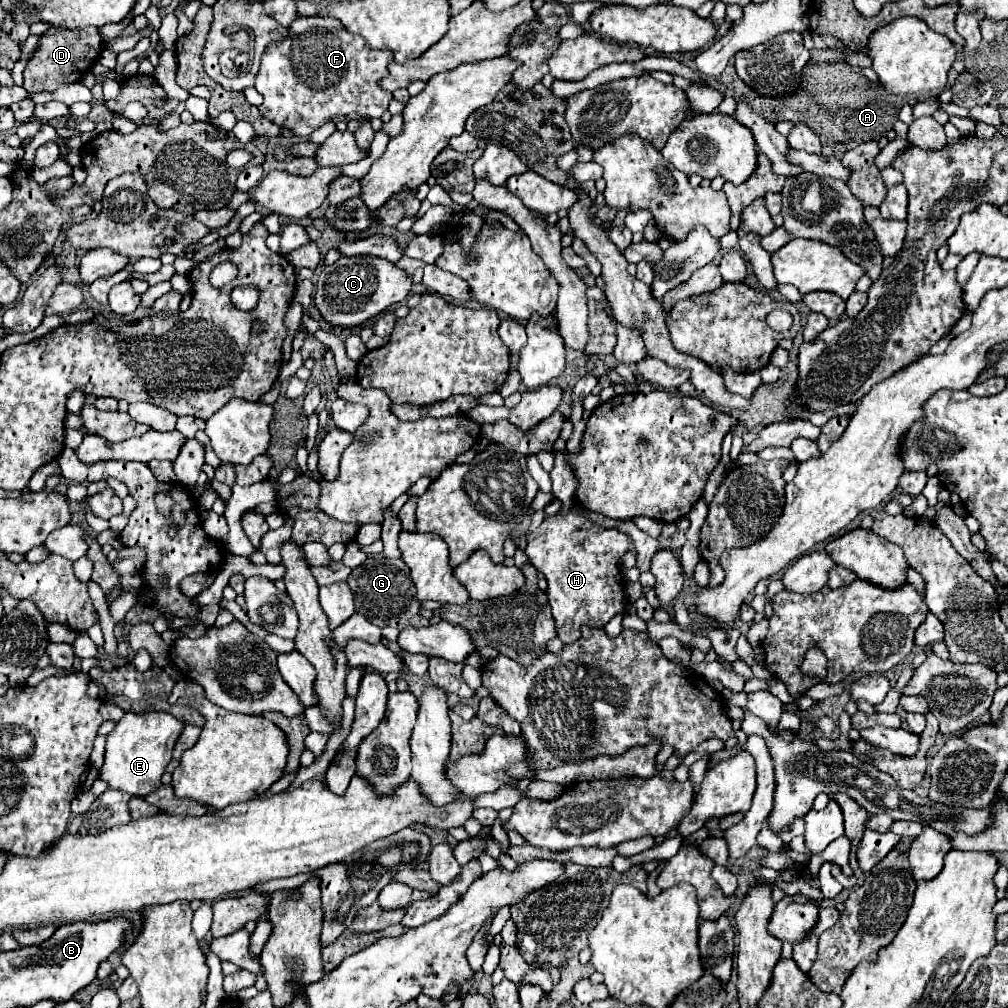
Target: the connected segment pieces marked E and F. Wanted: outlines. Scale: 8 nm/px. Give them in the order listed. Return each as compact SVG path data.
M125 712L115 730L107 736L105 764L99 770L99 778L113 790L121 790L131 796L147 796L161 786L161 776L171 760L171 752L181 730L183 722L165 712Z
M297 18L289 26L289 36L271 42L261 58L261 68L255 78L255 88L263 96L259 112L263 118L281 126L283 130L293 132L297 138L307 140L313 130L321 128L327 122L333 122L337 116L359 114L365 120L381 118L393 100L391 92L383 92L379 80L389 74L389 64L393 62L391 50L373 50L365 44L361 36L351 36L335 18Z

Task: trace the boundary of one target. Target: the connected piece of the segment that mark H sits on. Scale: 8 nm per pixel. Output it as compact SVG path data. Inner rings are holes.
M569 512L567 516L549 516L533 534L527 536L525 554L549 582L547 596L557 636L563 644L579 640L581 626L603 628L615 614L625 612L625 578L619 568L619 558L629 550L629 544L629 536L613 528L601 528L577 512Z

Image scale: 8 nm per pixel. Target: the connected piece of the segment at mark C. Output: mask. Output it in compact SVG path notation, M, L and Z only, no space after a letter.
M343 256L331 266L323 266L315 284L315 306L323 320L339 328L355 328L379 316L391 304L403 302L411 292L411 278L395 264L375 256Z

